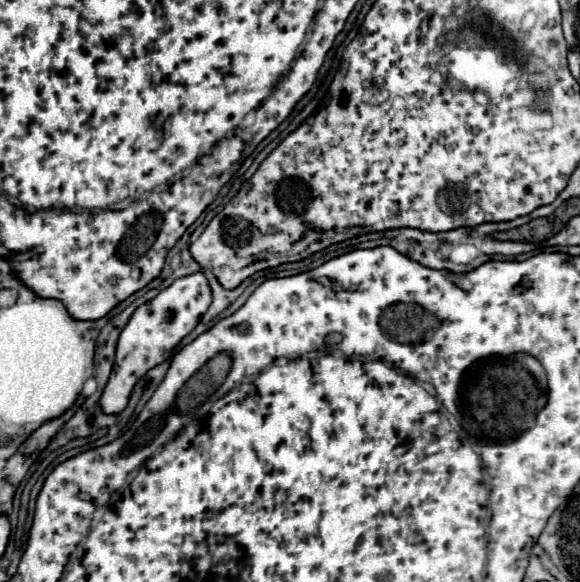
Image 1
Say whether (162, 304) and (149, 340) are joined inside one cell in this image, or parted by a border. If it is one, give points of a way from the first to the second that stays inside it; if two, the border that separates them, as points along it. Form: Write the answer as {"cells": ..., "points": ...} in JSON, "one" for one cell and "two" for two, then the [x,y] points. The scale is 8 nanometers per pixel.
{"cells":"one","points":[[155,327],[153,337]]}

